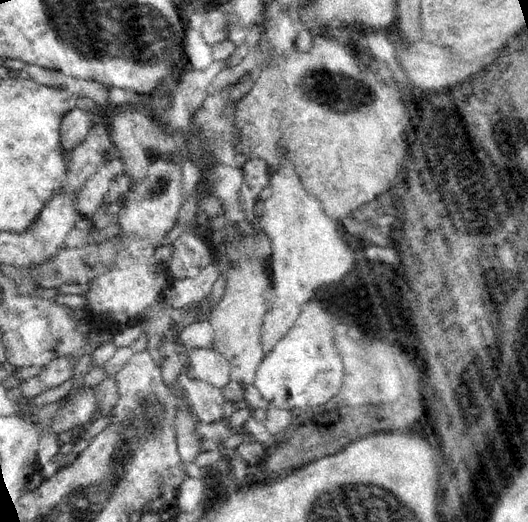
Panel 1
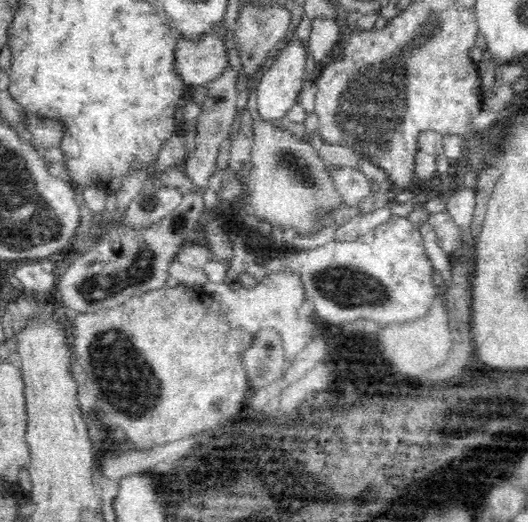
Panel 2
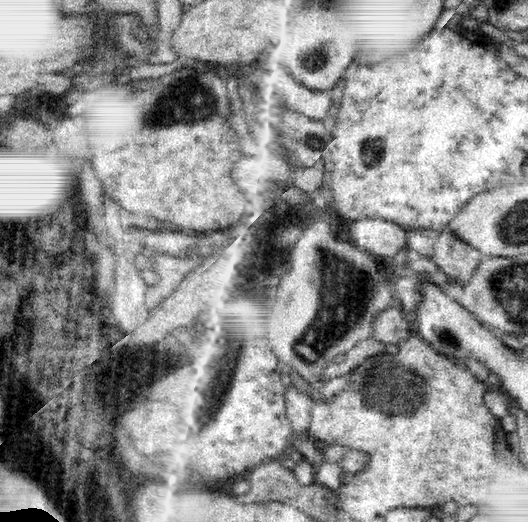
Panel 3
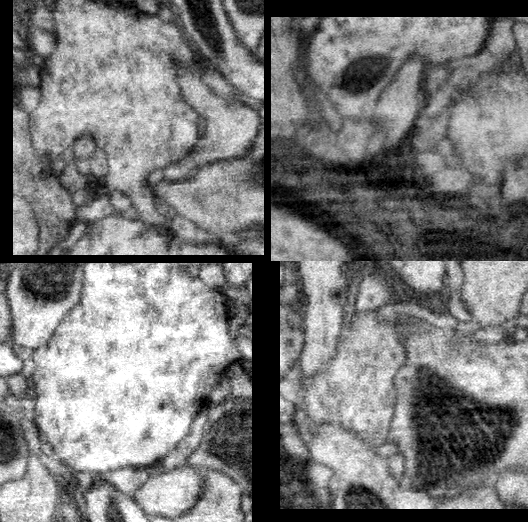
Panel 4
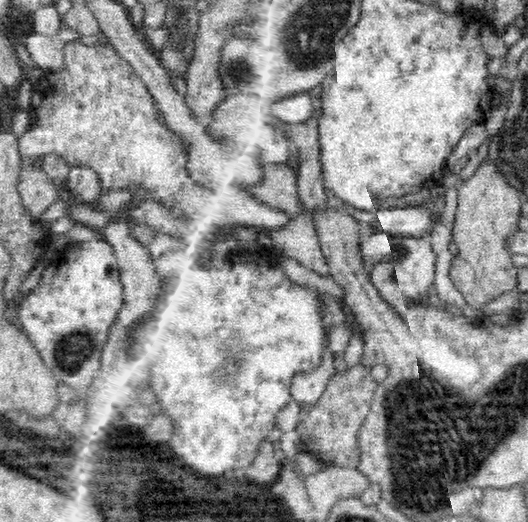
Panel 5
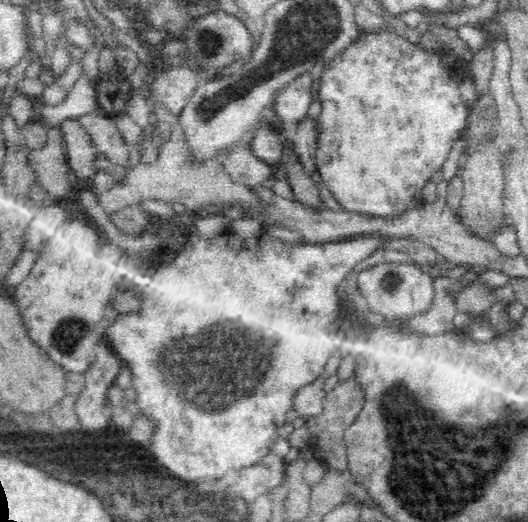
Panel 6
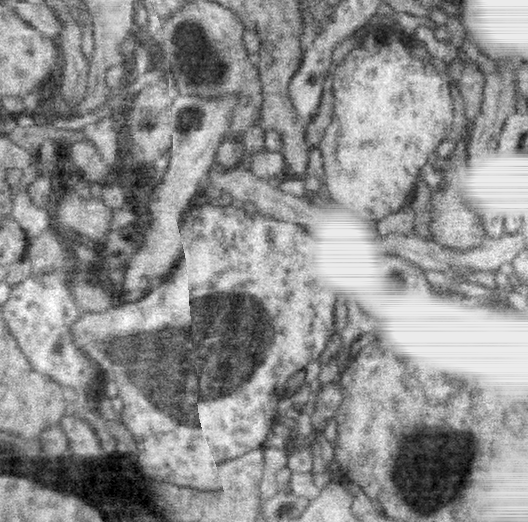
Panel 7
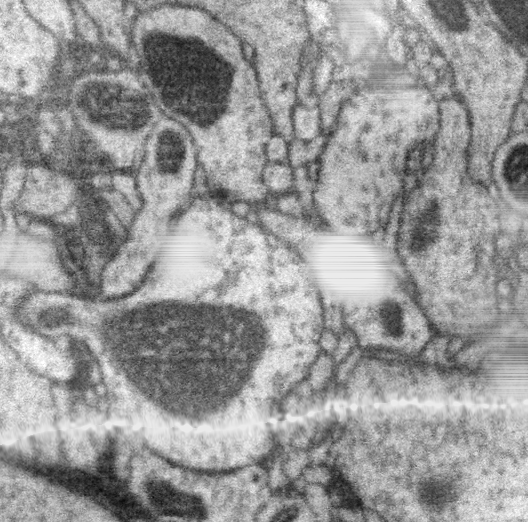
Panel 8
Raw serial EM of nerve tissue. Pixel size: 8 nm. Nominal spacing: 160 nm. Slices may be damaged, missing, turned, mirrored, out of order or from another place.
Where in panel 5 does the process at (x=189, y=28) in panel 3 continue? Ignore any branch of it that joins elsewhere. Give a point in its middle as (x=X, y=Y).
(x=488, y=210)

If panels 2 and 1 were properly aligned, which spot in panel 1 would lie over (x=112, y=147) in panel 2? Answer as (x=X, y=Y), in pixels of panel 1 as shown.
(x=108, y=154)

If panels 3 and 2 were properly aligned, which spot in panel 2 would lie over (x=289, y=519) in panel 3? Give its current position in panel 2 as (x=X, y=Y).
(x=504, y=214)

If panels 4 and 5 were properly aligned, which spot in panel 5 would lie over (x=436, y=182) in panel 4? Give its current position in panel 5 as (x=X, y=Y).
(x=170, y=431)

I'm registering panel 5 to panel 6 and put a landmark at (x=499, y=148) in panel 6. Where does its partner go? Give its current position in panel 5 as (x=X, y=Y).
(x=504, y=132)

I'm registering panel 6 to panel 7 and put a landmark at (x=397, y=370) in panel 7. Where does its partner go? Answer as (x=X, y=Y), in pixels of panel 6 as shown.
(x=404, y=384)

